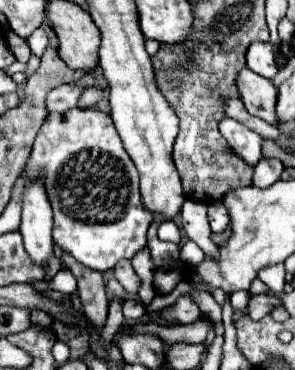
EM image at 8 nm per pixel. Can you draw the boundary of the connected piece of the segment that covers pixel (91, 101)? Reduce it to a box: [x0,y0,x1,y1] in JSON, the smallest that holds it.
[79,86,103,108]

